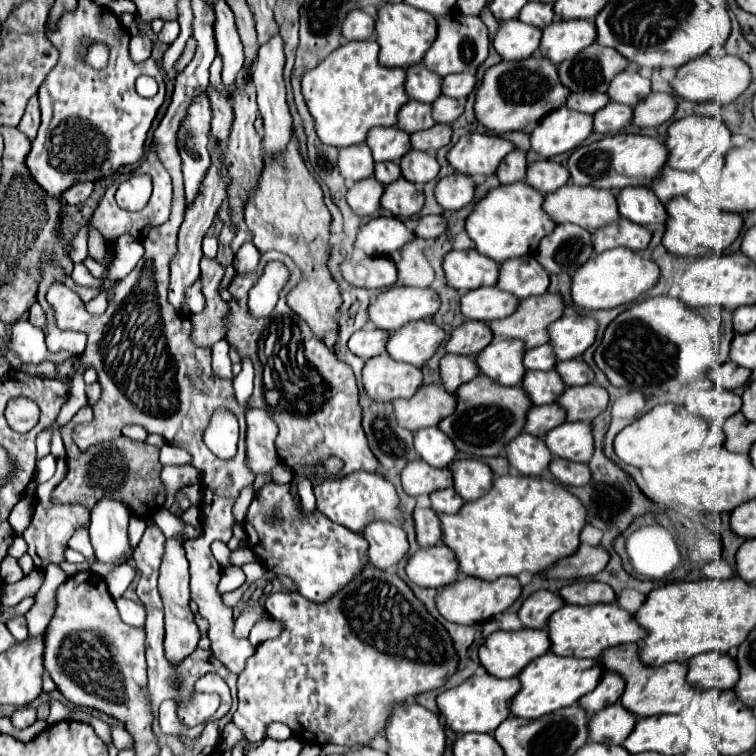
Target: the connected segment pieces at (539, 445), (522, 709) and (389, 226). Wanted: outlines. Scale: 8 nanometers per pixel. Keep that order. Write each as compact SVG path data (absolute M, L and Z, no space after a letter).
M518 434L506 448L506 458L524 476L540 476L548 468L552 454L542 438L530 434Z
M546 652L544 656L532 660L520 674L518 680L522 684L520 692L510 702L510 712L518 718L540 718L544 714L550 714L558 708L572 706L578 702L584 694L594 690L602 678L602 666L598 660L572 660L564 656L556 656L552 652Z
M378 216L360 226L354 248L368 256L390 256L410 240L414 240L414 232L408 230L402 220L394 216Z

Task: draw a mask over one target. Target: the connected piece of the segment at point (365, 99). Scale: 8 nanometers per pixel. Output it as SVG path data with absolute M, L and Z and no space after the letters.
M346 42L326 56L316 68L304 72L302 76L302 94L308 104L308 110L316 122L316 134L324 144L344 148L360 144L366 140L366 134L372 126L394 126L396 114L402 104L408 102L404 92L404 68L386 68L378 62L378 42Z

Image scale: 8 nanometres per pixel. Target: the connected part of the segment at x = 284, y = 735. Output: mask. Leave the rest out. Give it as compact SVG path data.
M272 722L272 724L266 728L266 736L275 740L286 740L292 737L292 730L290 730L286 724Z

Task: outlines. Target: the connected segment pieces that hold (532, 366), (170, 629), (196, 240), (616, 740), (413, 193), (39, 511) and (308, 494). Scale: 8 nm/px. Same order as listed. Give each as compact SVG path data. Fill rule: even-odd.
M548 344L526 350L524 366L528 370L552 370L556 364L556 356L552 356L552 348Z
M180 536L168 538L166 544L164 544L160 576L158 576L158 590L160 590L162 604L164 604L164 624L166 624L164 648L166 648L166 656L172 664L178 664L180 660L184 660L184 656L188 656L196 650L196 644L200 640L200 630L194 622L194 614L188 608L188 602L190 602L190 574L188 574L188 560L186 560L186 552L184 552Z
M210 142L210 152L212 152L212 168L208 170L206 178L202 180L200 192L196 196L196 200L192 202L192 208L186 210L186 218L180 226L178 232L178 252L170 262L170 288L168 288L168 302L176 308L178 314L182 316L190 316L190 310L186 306L186 290L200 278L200 260L202 260L202 238L206 236L208 228L214 222L214 216L222 204L222 200L226 198L226 180L222 170L222 160L220 160L220 148L216 142Z
M620 702L610 704L596 712L588 722L588 734L592 742L622 744L634 730L636 716L622 708Z
M400 178L384 188L380 204L398 218L412 218L422 210L424 194L418 190L416 184Z
M58 460L56 462L56 474L44 482L44 484L38 484L38 490L36 490L36 508L34 508L32 522L30 522L30 528L22 534L26 544L28 544L28 554L32 556L36 568L44 570L50 562L54 564L60 564L64 560L64 550L68 548L68 540L72 538L72 534L76 532L76 528L80 524L88 526L88 520L90 520L90 514L84 506L64 506L64 504L52 504L52 490L58 486L58 482L66 476L66 462L64 460Z
M307 478L300 480L297 489L304 510L306 512L314 511L316 509L316 499L311 481Z

